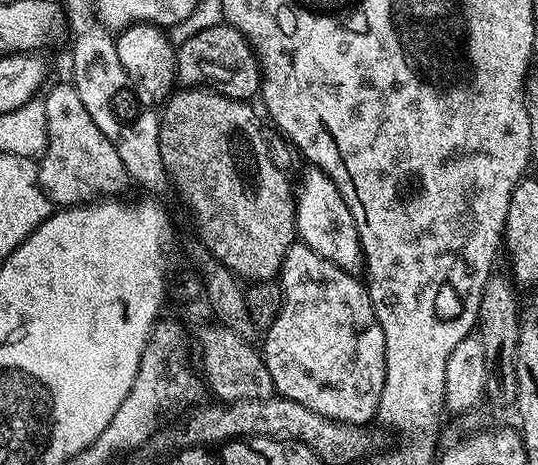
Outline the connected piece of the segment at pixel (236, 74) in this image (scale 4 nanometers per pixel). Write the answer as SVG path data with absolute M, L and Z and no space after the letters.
M229 24L204 28L204 32L196 32L196 36L177 43L174 69L177 81L183 87L196 88L205 84L226 98L250 100L260 90L258 60L244 35Z

